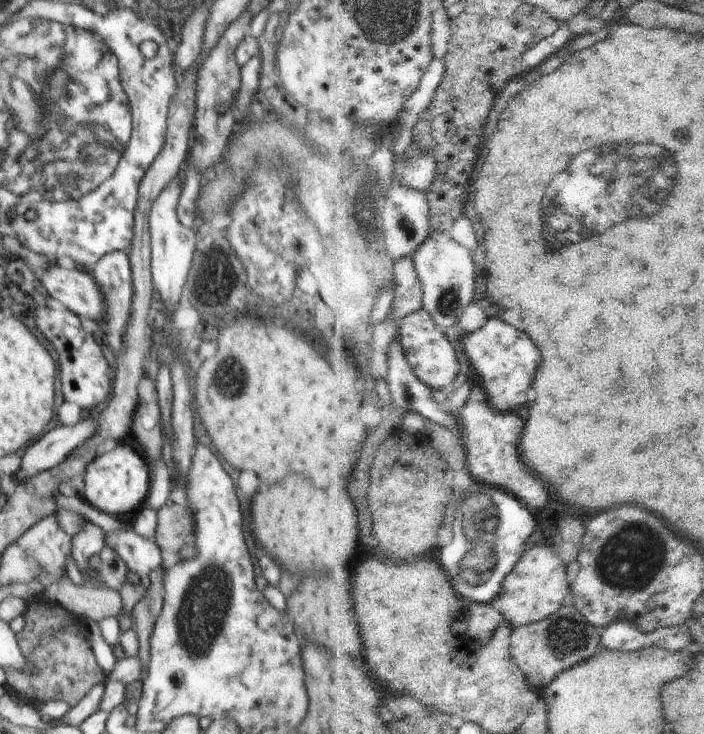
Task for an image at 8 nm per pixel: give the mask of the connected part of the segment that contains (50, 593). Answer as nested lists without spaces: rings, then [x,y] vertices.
[[[68,576],[46,587],[44,595],[48,602],[63,607],[72,616],[96,622],[109,617],[117,618],[122,610],[118,592],[103,585],[76,586]]]

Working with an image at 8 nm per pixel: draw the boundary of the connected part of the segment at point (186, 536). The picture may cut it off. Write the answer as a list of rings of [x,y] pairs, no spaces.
[[[181,499],[168,502],[158,509],[156,544],[161,550],[180,554],[184,544],[192,538],[194,523]]]

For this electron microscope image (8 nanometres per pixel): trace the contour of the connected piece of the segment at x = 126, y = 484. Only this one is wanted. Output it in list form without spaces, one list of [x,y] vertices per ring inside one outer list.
[[[117,445],[116,448],[98,455],[88,463],[84,473],[84,492],[81,498],[99,511],[116,517],[138,511],[144,505],[150,483],[151,472],[142,452],[132,450],[130,446]]]

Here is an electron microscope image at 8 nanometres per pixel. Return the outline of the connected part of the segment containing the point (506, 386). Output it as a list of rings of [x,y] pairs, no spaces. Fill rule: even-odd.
[[[491,317],[488,324],[471,334],[465,342],[465,351],[475,366],[484,387],[488,388],[491,403],[500,412],[512,412],[516,408],[526,406],[528,390],[536,382],[538,370],[544,362],[542,350],[524,332],[500,317]]]

